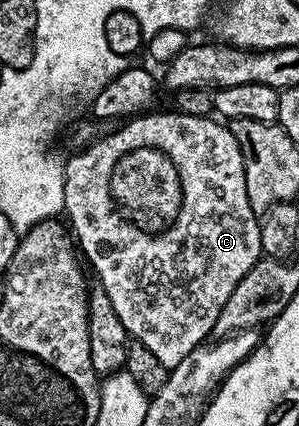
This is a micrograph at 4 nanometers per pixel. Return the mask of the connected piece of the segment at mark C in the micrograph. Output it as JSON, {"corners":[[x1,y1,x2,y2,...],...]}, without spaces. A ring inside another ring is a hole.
{"corners":[[145,112,140,116,130,117,124,124,118,125,121,127,114,134,109,134,106,138,98,137,82,149,85,150,82,154,77,154,73,159,65,162,64,213,69,214,70,223,68,222,68,225,75,235,76,245,84,261,86,263,89,261,93,265,93,270,97,273,96,281,107,292,111,305,115,307,115,316,123,320,123,328,129,334,130,339,151,348,159,364,172,368,212,335,215,320,219,320,219,312,223,312,223,304,227,304,231,292,235,292,235,284,239,284,239,280,247,276,249,269,257,263,257,259,262,257,263,253,260,244,259,218,254,214,247,200,243,156,239,152,239,144,228,125,220,121,213,122,212,117,200,118,176,112,153,113]]}

